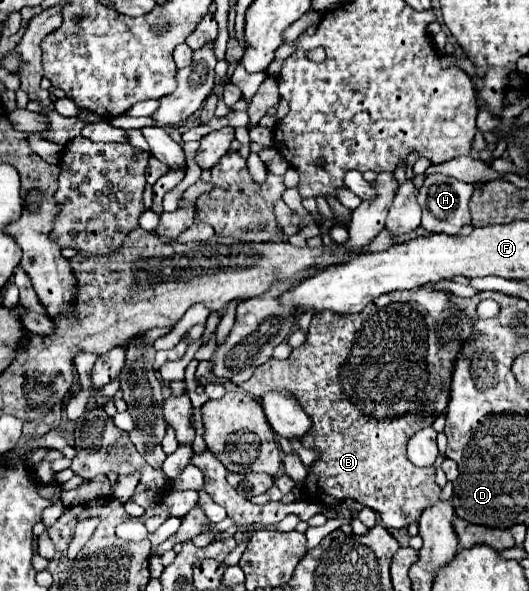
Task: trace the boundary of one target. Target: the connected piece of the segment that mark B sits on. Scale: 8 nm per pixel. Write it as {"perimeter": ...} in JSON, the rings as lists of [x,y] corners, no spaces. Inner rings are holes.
{"perimeter":[[[423,286],[423,288],[415,288],[415,290],[393,290],[393,292],[387,292],[387,294],[379,296],[379,304],[371,302],[363,312],[359,312],[355,316],[335,316],[335,312],[319,312],[311,320],[309,336],[307,336],[303,346],[295,348],[291,352],[291,356],[287,360],[283,360],[283,362],[271,360],[267,364],[258,366],[249,382],[239,384],[239,388],[249,392],[255,398],[261,398],[267,390],[291,392],[297,398],[297,402],[301,404],[301,408],[311,416],[313,428],[301,442],[303,442],[305,448],[319,450],[321,458],[313,466],[309,466],[309,474],[307,474],[307,480],[305,480],[305,496],[303,496],[305,500],[317,502],[321,506],[329,506],[331,508],[331,506],[337,506],[337,504],[345,502],[347,498],[353,498],[359,504],[373,508],[381,516],[381,520],[385,522],[387,528],[405,528],[411,522],[419,520],[423,508],[429,508],[431,504],[435,504],[441,498],[441,488],[435,484],[435,466],[427,468],[413,466],[409,462],[409,458],[407,458],[405,448],[407,448],[407,440],[415,432],[419,432],[419,428],[431,426],[435,422],[435,418],[445,412],[447,400],[451,398],[451,394],[449,394],[451,392],[451,372],[455,370],[455,360],[459,358],[459,348],[461,348],[463,340],[469,340],[473,336],[471,318],[467,314],[459,312],[459,308],[455,308],[455,304],[451,304],[451,300],[449,300],[451,296],[453,296],[453,292],[449,292],[449,290]]]}

